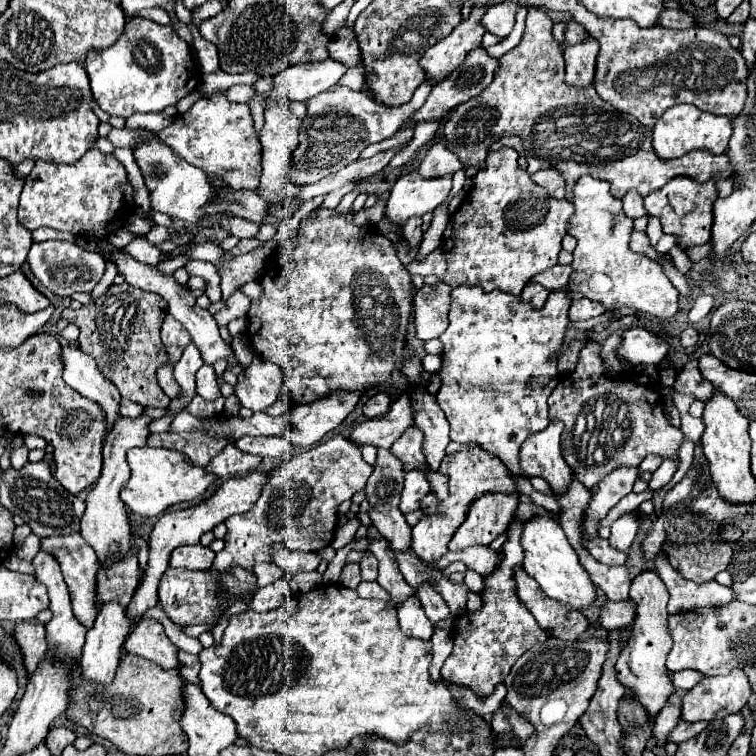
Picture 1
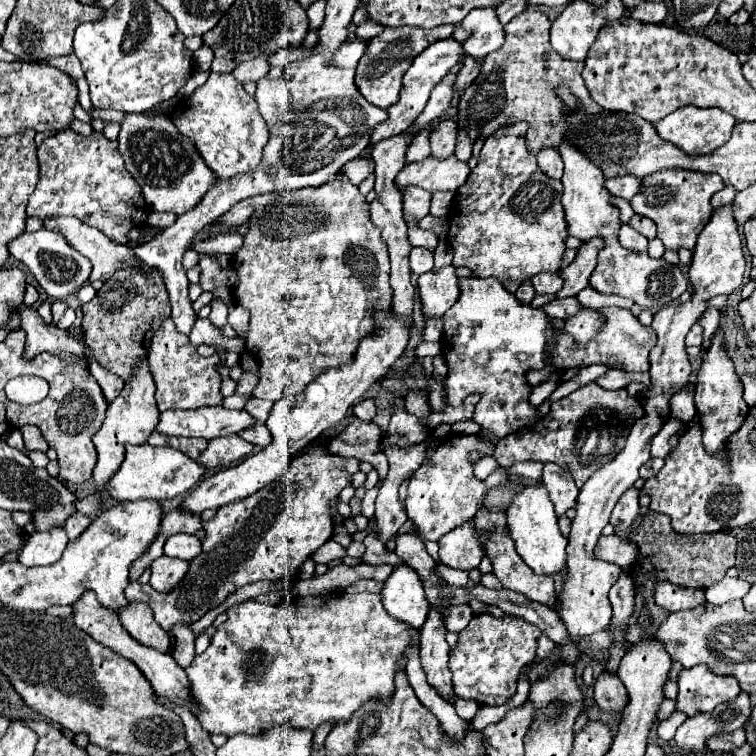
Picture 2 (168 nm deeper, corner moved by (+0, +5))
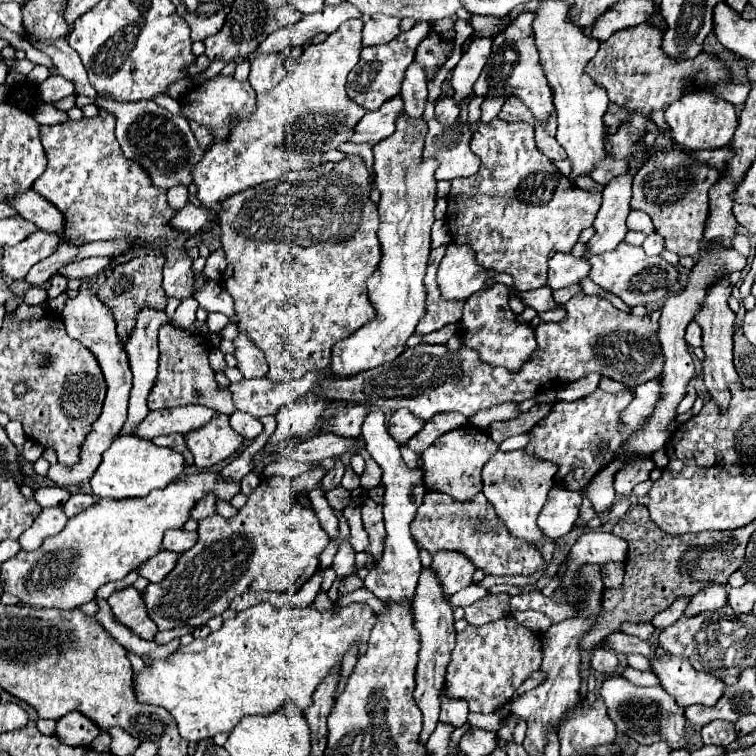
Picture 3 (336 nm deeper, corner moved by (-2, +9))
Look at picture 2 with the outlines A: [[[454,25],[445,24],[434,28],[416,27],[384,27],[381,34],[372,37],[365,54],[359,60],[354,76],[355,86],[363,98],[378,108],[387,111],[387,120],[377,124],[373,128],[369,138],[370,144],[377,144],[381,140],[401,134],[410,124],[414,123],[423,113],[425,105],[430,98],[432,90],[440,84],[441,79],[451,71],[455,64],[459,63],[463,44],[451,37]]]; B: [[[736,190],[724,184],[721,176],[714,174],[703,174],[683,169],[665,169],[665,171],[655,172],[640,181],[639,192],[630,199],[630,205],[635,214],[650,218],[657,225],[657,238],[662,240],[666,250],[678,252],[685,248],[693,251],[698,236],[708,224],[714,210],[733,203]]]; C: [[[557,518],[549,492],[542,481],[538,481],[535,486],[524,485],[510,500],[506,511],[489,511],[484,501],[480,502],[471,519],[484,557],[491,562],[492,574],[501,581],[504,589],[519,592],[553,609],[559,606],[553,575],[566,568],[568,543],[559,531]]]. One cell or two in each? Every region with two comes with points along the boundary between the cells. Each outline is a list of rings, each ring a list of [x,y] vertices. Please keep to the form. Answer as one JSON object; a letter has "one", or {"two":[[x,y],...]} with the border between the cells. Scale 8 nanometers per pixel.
{"A":{"two":[[450,37],[438,39],[431,43],[412,60],[402,76],[398,100],[385,110]]},"B":{"two":[[726,185],[710,198],[710,206],[713,210]]},"C":{"two":[[506,511],[505,528],[514,544],[516,553],[538,574],[552,575]]}}

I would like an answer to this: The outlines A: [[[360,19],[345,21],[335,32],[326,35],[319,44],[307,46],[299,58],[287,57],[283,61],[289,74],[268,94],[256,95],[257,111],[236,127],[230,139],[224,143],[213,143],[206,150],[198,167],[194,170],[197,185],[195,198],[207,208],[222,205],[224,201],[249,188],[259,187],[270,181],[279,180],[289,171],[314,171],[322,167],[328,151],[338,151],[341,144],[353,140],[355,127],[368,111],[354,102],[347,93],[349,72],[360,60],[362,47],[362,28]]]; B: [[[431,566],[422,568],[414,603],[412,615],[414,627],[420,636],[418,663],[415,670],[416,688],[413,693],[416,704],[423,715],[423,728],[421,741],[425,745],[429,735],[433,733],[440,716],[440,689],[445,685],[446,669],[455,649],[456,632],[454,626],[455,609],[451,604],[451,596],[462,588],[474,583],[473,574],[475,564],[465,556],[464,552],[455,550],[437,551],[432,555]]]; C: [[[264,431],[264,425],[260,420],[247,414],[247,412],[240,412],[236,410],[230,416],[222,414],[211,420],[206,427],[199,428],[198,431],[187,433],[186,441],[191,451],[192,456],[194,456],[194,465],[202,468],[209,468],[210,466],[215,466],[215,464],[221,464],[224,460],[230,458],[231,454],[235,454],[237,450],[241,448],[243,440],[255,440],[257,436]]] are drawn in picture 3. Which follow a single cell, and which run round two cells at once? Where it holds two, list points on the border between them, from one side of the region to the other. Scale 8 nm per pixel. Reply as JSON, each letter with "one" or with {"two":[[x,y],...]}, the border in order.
{"A":"one","B":{"two":[[431,566],[442,583],[442,589],[450,597]]},"C":{"two":[[230,417],[230,425],[246,438]]}}

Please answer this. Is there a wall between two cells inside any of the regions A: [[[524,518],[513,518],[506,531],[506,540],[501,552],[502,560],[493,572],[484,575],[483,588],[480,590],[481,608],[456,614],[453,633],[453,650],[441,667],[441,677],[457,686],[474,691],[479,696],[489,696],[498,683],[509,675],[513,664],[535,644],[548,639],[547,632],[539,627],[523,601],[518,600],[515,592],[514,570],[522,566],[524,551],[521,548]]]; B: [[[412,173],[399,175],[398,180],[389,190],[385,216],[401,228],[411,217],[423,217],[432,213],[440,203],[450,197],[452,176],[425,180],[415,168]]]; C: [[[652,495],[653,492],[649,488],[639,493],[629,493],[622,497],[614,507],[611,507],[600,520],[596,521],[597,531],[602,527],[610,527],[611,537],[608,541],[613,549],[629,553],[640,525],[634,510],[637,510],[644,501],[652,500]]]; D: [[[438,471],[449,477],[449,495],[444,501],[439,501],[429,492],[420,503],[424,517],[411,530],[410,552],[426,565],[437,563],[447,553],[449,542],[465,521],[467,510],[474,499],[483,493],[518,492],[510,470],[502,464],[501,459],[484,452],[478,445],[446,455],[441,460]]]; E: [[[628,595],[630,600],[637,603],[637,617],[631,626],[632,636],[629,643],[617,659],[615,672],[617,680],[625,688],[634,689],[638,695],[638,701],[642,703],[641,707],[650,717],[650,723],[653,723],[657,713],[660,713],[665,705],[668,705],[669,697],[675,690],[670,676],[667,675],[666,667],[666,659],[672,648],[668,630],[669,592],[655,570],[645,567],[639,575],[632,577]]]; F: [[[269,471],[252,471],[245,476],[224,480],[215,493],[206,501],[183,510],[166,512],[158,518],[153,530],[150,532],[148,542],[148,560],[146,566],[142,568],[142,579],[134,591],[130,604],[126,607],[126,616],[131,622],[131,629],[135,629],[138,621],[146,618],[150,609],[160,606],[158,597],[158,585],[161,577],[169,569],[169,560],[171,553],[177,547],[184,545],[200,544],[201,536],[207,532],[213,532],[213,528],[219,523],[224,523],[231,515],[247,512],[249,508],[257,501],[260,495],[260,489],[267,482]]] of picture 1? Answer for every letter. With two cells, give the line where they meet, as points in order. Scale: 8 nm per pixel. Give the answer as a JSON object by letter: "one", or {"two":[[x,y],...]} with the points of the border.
{"A":"one","B":"one","C":{"two":[[633,512],[629,511],[618,517],[610,525],[610,528]]},"D":"one","E":"one","F":"one"}

